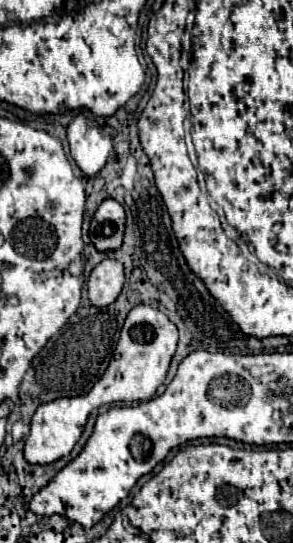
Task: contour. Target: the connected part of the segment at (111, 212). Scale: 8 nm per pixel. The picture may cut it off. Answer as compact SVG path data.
M105 199L95 211L89 227L89 239L97 251L115 251L121 247L125 229L125 211L115 199Z

